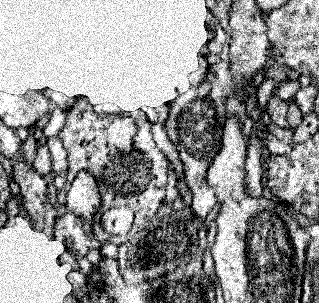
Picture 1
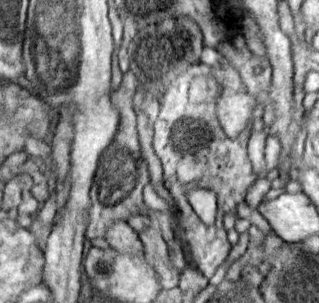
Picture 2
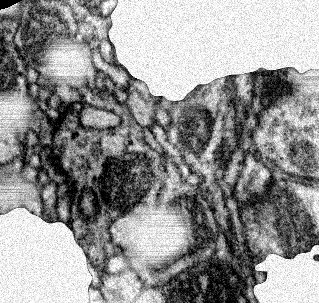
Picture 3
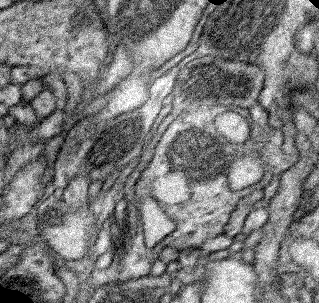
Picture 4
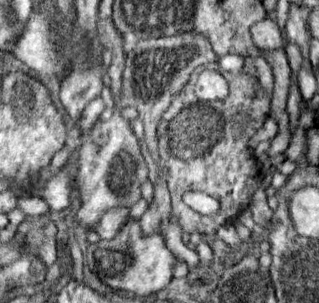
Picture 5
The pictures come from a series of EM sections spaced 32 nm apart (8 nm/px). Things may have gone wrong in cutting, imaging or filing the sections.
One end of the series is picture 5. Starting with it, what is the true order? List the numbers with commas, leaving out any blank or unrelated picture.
5, 3, 4, 1, 2

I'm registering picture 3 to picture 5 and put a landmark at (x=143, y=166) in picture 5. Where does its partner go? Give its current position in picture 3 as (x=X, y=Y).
(x=175, y=139)

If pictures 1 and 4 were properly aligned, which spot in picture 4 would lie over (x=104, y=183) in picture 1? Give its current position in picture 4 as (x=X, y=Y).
(x=221, y=163)

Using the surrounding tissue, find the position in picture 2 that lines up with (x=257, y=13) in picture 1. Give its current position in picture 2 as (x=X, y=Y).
(x=53, y=284)

